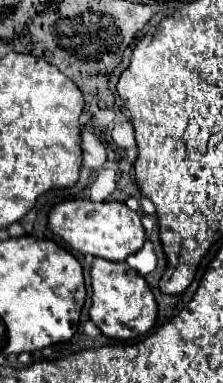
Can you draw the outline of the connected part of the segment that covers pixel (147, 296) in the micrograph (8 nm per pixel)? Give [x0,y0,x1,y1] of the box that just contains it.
[89,259,157,339]

